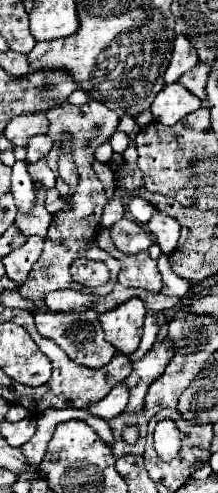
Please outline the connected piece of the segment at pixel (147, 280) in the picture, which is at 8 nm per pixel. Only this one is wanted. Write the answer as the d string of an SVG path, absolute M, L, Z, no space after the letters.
M101 229L97 235L97 245L107 251L111 257L121 261L121 271L119 271L119 283L125 287L141 287L147 291L161 291L163 281L161 273L157 269L157 263L149 257L147 251L141 251L137 255L125 255L119 249L115 249L109 229Z

